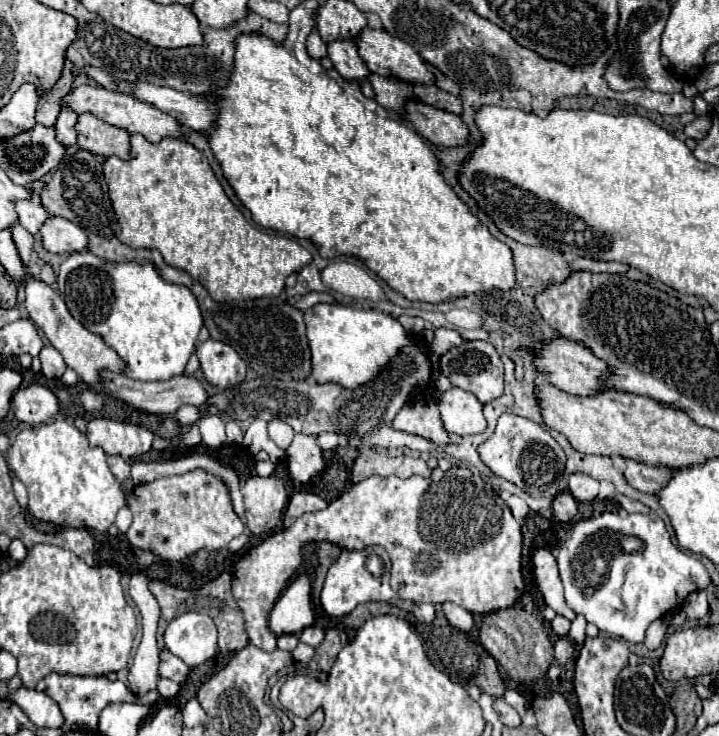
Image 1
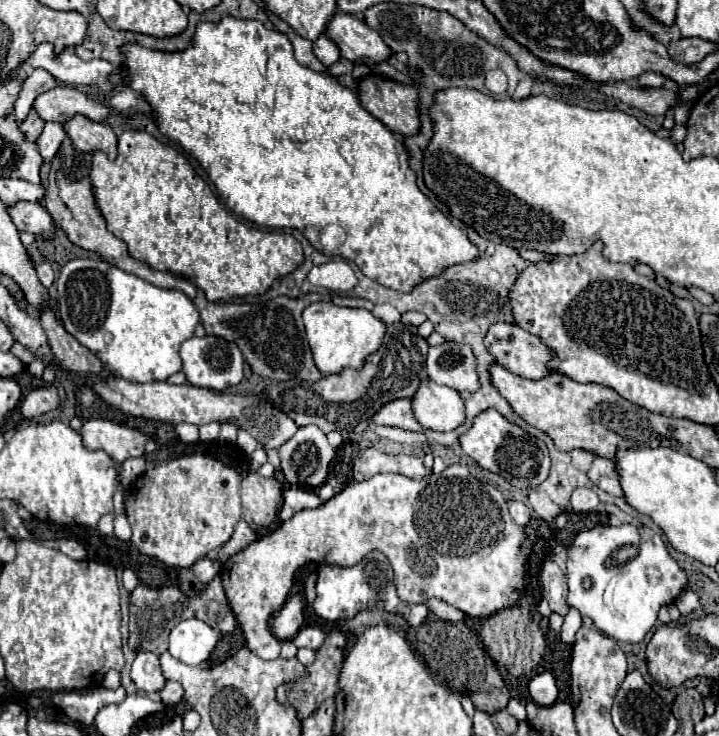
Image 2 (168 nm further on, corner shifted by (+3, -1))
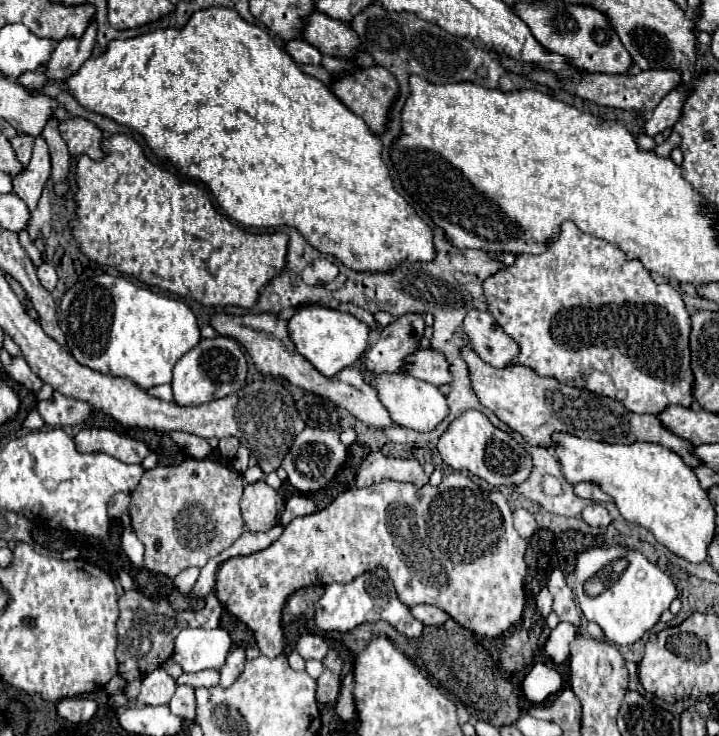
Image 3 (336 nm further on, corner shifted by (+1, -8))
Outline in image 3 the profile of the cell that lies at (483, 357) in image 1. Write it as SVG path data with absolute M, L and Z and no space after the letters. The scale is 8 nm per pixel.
M419 349L417 353L413 353L409 375L437 387L449 385L449 381L453 381L447 357L435 349Z

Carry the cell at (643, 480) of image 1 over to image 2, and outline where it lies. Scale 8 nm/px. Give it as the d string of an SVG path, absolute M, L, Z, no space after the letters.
M595 458L591 468L587 470L587 478L601 488L603 492L611 496L621 496L623 490L619 486L619 474L615 470L615 464L609 458Z

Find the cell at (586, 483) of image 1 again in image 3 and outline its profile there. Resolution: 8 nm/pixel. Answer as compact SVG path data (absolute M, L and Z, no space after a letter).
M591 503L583 509L583 519L591 525L591 527L605 527L611 523L611 517L605 509L605 505L601 503Z

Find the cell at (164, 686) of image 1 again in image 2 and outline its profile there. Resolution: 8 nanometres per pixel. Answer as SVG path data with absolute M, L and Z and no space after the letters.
M169 680L165 684L165 688L161 690L161 700L169 706L177 706L181 700L183 700L183 686L179 682L173 682Z

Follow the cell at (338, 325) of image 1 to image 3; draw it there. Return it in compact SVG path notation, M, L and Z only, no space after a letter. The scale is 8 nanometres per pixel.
M303 305L289 319L289 333L297 351L325 377L333 377L341 369L351 367L365 353L369 331L371 327L353 317L351 313L341 313L337 309L321 305Z

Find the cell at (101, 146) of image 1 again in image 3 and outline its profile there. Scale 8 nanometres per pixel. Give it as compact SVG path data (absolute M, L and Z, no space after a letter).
M75 117L75 119L61 121L59 131L61 131L61 137L67 141L69 153L73 157L79 157L79 155L89 155L91 159L105 157L105 151L101 147L103 133L95 123L83 117Z

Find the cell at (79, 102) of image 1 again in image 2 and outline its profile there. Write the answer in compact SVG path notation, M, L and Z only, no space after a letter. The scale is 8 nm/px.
M57 86L41 96L35 98L33 108L45 122L67 122L75 114L87 116L95 122L105 122L109 116L109 110L97 102L93 102L83 92L71 88L71 86Z

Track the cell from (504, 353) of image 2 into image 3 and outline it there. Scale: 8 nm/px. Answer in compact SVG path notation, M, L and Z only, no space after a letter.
M473 309L467 313L463 325L475 353L485 363L497 369L505 369L505 365L515 365L519 345L497 325L497 321L493 321L491 313Z

